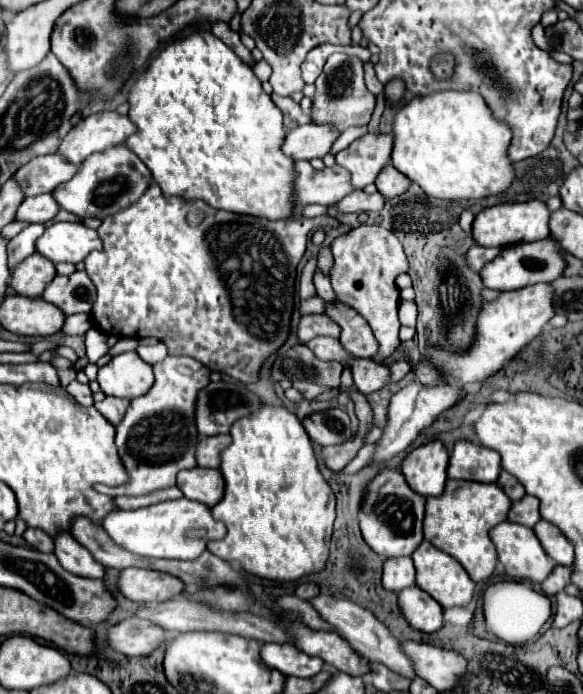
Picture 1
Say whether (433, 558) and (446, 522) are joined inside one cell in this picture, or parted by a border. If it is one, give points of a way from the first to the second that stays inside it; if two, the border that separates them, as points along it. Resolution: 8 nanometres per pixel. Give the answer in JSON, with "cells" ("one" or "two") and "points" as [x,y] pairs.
{"cells":"two","points":[[424,540],[429,541],[437,549],[448,553],[453,559],[459,561],[463,569],[469,574],[469,577],[478,584]]}

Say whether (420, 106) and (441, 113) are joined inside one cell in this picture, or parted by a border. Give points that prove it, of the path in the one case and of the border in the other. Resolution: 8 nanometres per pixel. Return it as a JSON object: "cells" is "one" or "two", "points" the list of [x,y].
{"cells":"one","points":[[433,103]]}

